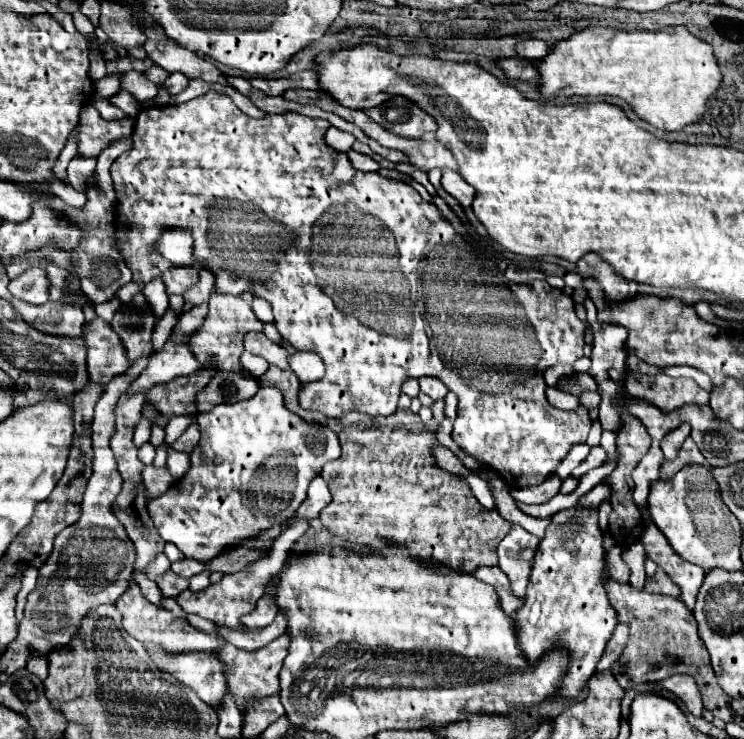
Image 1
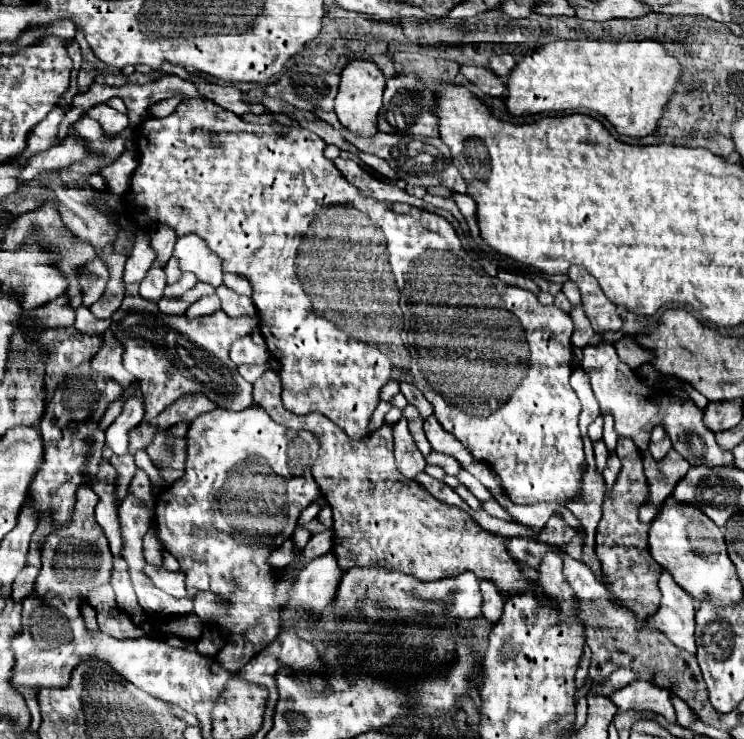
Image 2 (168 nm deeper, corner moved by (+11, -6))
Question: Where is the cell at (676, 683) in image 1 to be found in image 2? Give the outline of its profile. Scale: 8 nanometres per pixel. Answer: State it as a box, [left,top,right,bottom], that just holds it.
[611,680,677,722]

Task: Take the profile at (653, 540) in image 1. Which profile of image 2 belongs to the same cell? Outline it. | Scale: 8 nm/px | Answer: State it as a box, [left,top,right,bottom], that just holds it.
[653,570,697,654]

